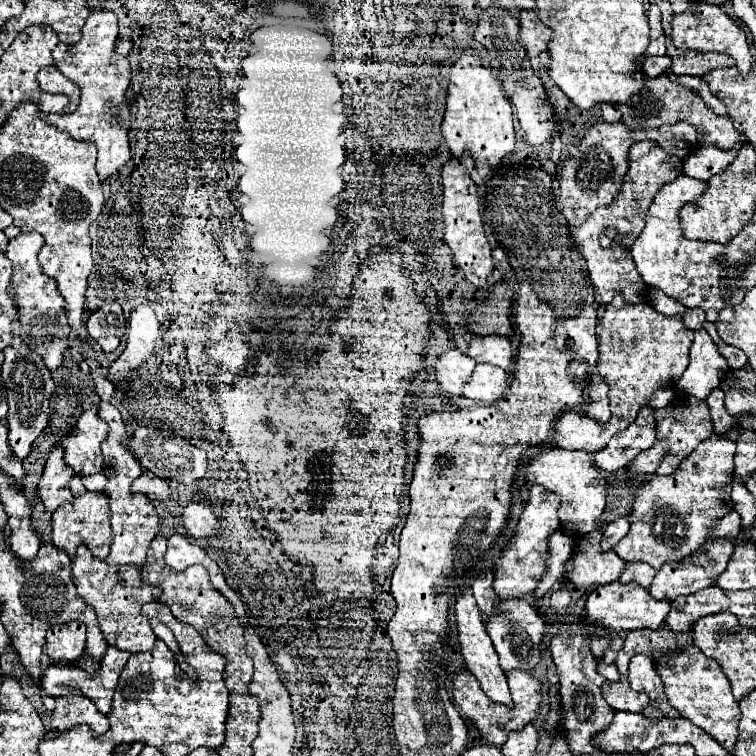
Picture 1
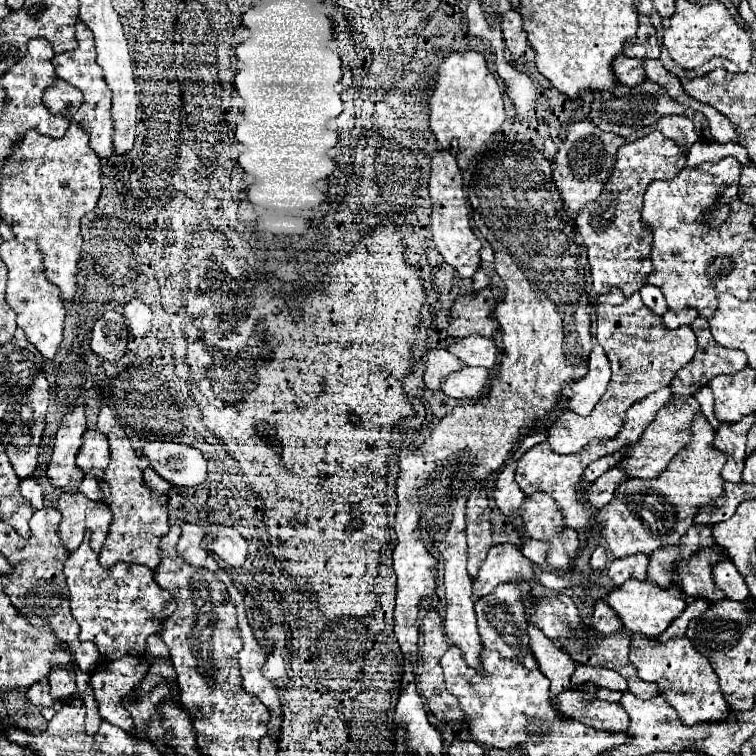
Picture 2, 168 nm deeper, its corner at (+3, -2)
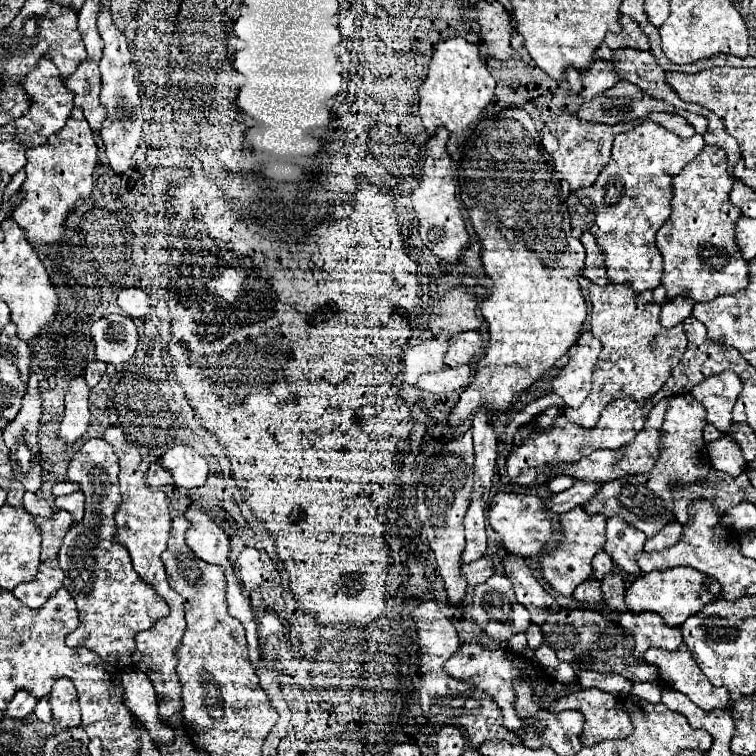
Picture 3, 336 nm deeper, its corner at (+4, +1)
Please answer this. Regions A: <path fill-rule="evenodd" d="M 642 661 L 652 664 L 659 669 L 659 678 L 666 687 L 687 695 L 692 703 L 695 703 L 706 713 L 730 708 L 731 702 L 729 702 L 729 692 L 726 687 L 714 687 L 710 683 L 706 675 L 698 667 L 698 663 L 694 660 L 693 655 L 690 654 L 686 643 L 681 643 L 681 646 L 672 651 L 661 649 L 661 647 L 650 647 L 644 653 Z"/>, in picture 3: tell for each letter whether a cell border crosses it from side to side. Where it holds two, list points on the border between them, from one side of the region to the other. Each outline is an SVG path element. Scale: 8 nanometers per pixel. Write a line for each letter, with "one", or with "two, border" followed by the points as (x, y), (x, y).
A: one

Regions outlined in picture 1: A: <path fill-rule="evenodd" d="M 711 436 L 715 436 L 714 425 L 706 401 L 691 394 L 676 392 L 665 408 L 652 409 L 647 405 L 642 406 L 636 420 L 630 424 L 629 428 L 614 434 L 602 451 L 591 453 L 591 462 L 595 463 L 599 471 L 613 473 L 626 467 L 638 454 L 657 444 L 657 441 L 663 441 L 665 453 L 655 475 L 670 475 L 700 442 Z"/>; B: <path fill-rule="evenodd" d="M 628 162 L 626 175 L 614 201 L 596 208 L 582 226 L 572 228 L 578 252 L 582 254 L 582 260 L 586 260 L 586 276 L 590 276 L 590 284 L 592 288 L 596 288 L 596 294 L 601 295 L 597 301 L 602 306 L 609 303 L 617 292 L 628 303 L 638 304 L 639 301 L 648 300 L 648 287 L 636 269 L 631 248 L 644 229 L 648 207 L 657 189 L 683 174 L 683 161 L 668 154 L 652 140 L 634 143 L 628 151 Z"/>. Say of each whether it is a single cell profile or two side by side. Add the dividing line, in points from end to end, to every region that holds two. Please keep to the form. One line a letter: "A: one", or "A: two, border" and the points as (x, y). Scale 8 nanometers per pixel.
A: two, border (655, 409), (653, 420), (654, 434), (657, 440)
B: one

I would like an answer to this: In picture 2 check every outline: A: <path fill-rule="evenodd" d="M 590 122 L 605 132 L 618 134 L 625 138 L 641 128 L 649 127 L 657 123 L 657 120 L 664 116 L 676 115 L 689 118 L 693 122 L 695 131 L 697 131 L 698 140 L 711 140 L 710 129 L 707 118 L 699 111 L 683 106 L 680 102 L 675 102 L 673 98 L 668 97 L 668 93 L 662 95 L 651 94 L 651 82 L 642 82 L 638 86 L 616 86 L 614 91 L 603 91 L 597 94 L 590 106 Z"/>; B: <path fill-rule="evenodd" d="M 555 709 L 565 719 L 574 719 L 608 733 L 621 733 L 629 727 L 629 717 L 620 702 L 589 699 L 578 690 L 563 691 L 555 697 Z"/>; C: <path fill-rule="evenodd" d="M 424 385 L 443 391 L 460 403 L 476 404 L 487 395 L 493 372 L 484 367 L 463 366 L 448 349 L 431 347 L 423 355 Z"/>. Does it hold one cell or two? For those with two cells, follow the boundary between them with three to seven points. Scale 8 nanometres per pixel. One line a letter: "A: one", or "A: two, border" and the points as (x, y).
A: one
B: one
C: two, border (463, 366), (451, 373), (441, 383), (440, 387), (442, 390)

